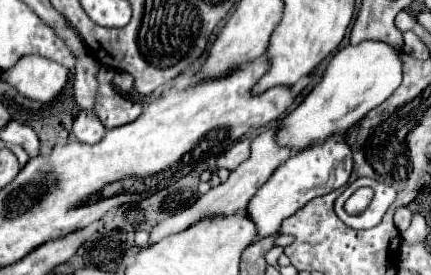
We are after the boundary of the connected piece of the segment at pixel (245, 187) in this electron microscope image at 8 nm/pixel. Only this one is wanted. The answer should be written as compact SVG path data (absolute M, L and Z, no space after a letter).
M271 126L267 128L265 132L257 134L255 138L251 138L251 154L249 154L249 160L241 162L237 170L233 170L227 178L225 184L219 184L217 188L211 188L207 194L203 194L191 208L187 208L185 212L177 214L177 216L169 216L165 218L163 222L159 222L153 230L151 230L151 244L159 242L165 234L173 234L173 232L179 232L179 230L185 230L187 226L191 226L193 222L201 220L203 216L209 216L209 214L235 214L237 210L243 210L245 204L249 204L251 196L261 188L261 184L265 184L265 180L269 180L269 176L279 168L279 164L283 164L287 158L291 158L293 150L289 146L279 146L277 144L277 126Z

